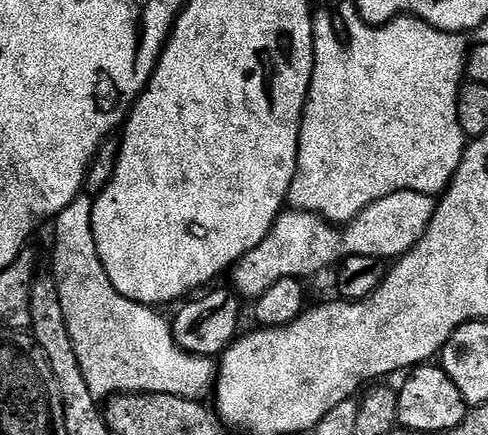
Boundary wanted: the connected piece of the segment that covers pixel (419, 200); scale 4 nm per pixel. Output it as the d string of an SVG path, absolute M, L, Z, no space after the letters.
M402 190L398 194L386 194L386 198L378 198L362 214L351 220L349 224L339 228L329 224L322 216L313 212L297 212L285 210L274 222L270 234L243 256L230 270L231 287L241 297L255 298L266 294L274 282L281 278L309 278L323 268L339 265L345 256L370 254L370 258L378 258L385 262L395 261L404 256L426 234L430 222L436 213L438 203L436 196L427 196L414 190Z

